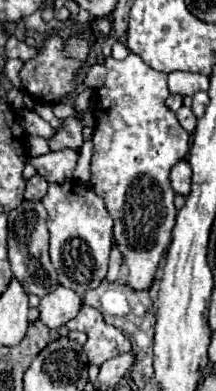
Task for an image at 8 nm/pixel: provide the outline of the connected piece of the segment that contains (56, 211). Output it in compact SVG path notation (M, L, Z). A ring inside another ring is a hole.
M68 180L62 184L48 184L42 204L48 210L50 258L60 284L76 294L96 288L106 278L108 254L112 250L112 218L104 208L104 200L98 198L92 188Z

